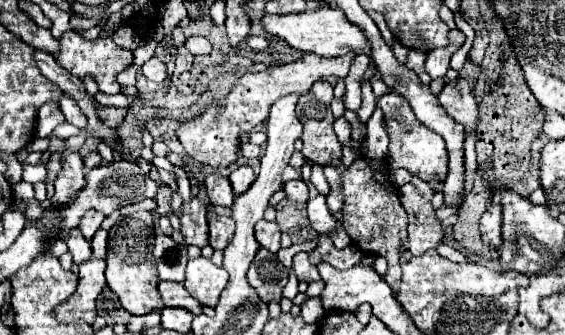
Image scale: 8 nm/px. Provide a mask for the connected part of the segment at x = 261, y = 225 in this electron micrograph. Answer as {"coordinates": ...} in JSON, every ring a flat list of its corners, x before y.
{"coordinates":[[260,220,256,224,256,240,260,242,260,246,272,252,278,252,280,250,280,228,276,226,276,222]]}

